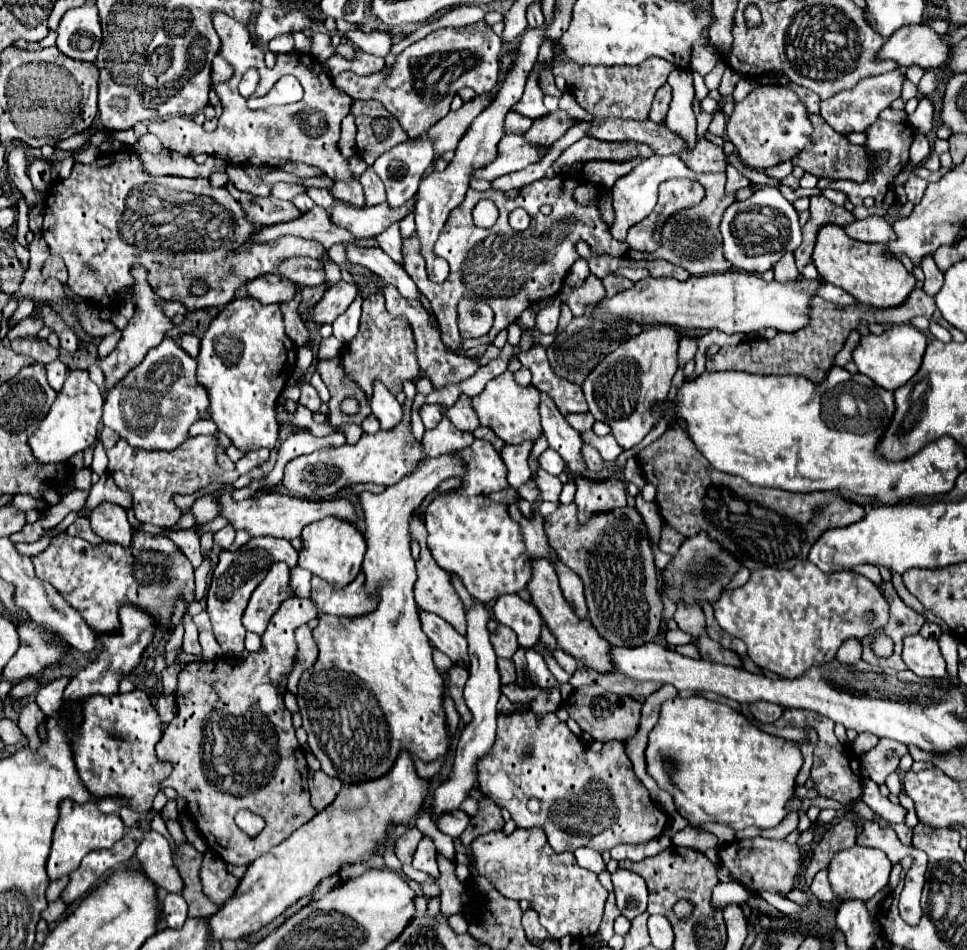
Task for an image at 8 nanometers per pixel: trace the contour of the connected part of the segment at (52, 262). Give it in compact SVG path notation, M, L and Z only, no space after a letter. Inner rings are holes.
M50 256L50 258L48 258L48 262L46 262L46 274L44 274L44 278L56 278L56 280L60 280L62 284L66 284L66 280L68 280L68 274L66 274L66 266L62 264L60 256Z

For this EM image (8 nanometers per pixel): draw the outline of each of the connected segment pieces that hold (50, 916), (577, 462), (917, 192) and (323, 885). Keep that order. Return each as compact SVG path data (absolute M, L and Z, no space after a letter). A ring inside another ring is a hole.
M58 898L58 900L54 900L54 902L50 902L48 904L48 908L42 912L42 918L50 924L50 922L56 922L62 914L64 914L64 910L66 910L68 906L62 902L62 898Z
M544 392L540 398L540 416L542 416L542 430L550 442L550 448L562 456L572 476L582 476L586 472L586 462L580 454L582 450L580 434L566 422L566 418L560 416L552 398Z
M910 174L908 182L906 182L906 196L908 196L908 200L910 200L912 204L918 204L918 202L922 200L922 196L924 196L926 186L928 186L926 180L918 178L916 174Z
M334 874L328 878L322 880L318 886L316 886L316 892L312 899L310 900L309 904L312 901L318 900L323 897L328 891L330 891L341 879L340 874Z

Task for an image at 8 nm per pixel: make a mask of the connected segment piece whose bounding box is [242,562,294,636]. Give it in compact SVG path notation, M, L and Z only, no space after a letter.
M278 562L268 570L266 578L252 592L242 616L244 628L262 636L278 606L292 596L294 590L290 586L290 568L286 566L286 562Z

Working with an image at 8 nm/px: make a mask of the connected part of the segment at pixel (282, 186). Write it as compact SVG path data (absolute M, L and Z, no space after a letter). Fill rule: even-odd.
M278 182L274 184L272 196L276 196L278 200L292 200L296 194L304 192L302 184L294 184L294 182Z

